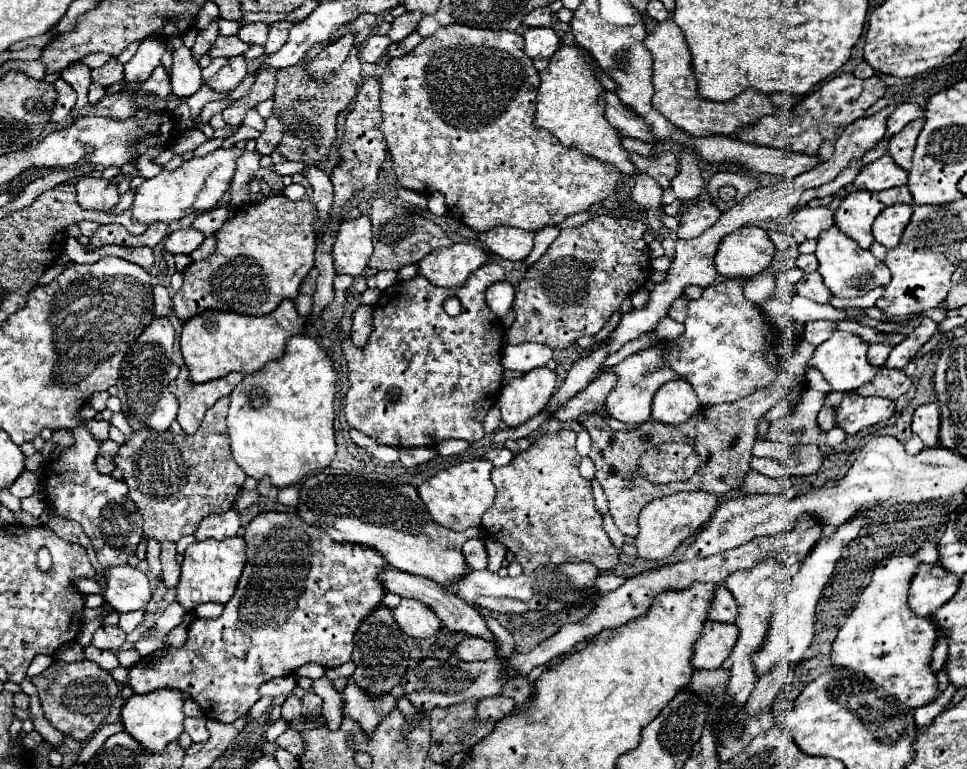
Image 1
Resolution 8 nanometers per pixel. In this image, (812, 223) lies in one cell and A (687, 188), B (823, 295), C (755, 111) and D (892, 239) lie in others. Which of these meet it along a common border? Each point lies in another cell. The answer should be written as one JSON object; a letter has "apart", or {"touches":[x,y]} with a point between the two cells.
{"A":"apart","B":"apart","C":"apart","D":"apart"}

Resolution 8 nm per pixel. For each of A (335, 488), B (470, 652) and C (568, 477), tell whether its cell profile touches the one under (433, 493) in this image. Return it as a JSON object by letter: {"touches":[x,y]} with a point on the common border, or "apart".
{"A":{"touches":[437,521]},"B":"apart","C":{"touches":[493,499]}}

